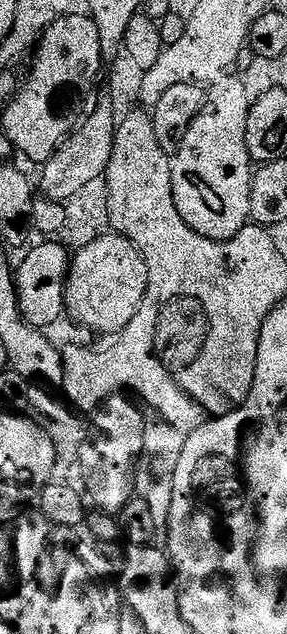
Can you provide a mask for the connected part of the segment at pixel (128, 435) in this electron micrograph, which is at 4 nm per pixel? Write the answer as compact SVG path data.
M115 393L103 401L93 416L94 476L88 479L88 491L92 496L92 503L94 499L95 508L121 509L134 498L136 494L134 478L138 475L138 458L141 460L146 450L148 422L146 423L145 414L147 415L147 412L129 394Z

